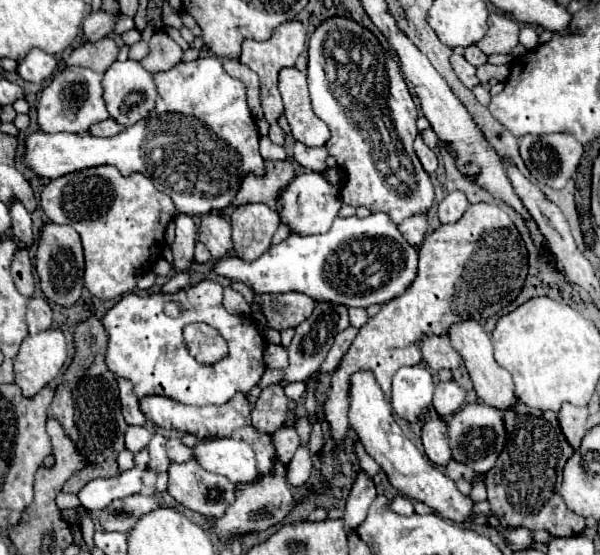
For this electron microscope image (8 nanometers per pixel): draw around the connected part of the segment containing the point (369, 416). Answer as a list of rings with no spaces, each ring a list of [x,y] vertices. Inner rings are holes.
[[[363,369],[351,375],[351,385],[349,385],[349,425],[355,429],[355,433],[359,435],[361,443],[365,445],[365,451],[379,463],[379,467],[387,473],[389,483],[403,495],[415,499],[415,501],[423,501],[425,505],[429,505],[435,513],[463,523],[469,519],[471,515],[471,507],[473,507],[473,499],[469,495],[463,495],[457,491],[455,483],[443,473],[439,471],[439,467],[435,467],[401,431],[401,427],[395,421],[393,415],[393,407],[391,403],[385,399],[381,387],[377,385],[375,377],[371,375],[371,371]]]

